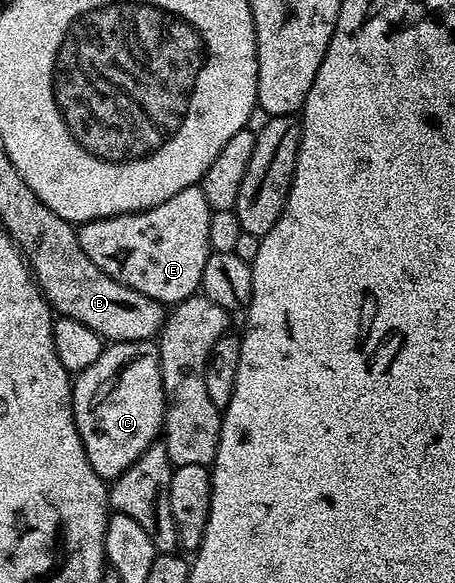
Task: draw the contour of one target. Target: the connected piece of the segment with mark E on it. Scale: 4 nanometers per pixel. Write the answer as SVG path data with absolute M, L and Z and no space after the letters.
M202 185L190 186L177 196L169 196L165 204L143 210L140 214L122 214L102 218L96 222L84 222L78 227L79 243L85 248L85 256L122 286L133 288L145 296L164 304L183 302L200 289L199 281L205 272L205 260L213 252L209 244L209 220L212 208L205 200Z

